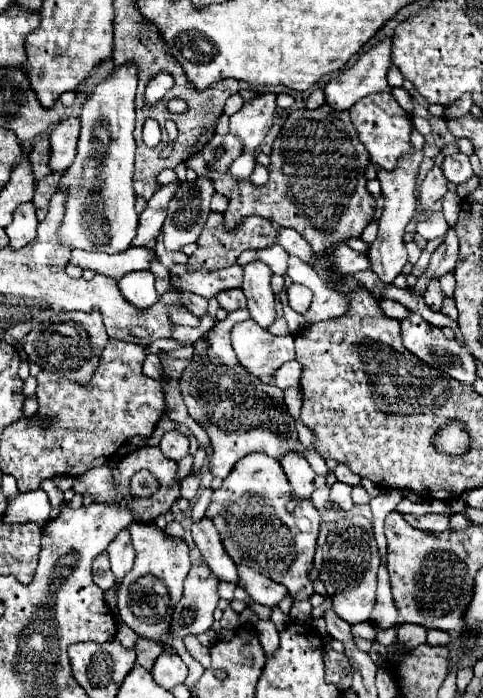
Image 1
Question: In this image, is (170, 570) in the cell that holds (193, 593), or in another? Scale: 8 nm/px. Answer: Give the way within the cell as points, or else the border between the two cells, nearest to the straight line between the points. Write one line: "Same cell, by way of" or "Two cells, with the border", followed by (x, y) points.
Two cells, with the border (183, 638), (173, 637), (169, 633), (169, 627), (173, 609), (183, 596), (184, 580), (193, 565)

